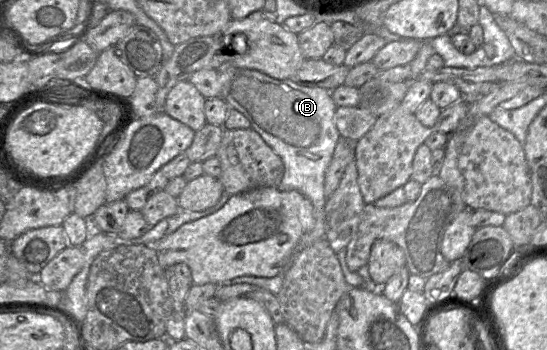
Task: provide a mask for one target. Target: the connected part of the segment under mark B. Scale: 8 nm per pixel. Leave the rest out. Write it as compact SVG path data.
M224 66L219 71L221 83L221 98L229 105L242 113L254 129L272 150L282 159L285 171L278 189L281 191L299 191L307 197L314 208L315 224L295 247L295 255L308 248L313 242L325 238L325 204L324 194L325 173L332 159L335 147L340 140L339 132L335 125L335 112L337 109L331 97L331 91L320 87L302 86L290 79L279 80L272 78L258 70Z

